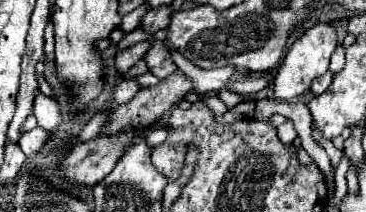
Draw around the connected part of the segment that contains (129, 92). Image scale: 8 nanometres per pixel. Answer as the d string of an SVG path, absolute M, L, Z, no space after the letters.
M120 80L120 84L114 90L114 100L116 104L124 104L128 100L132 100L136 96L136 92L140 90L136 80Z

